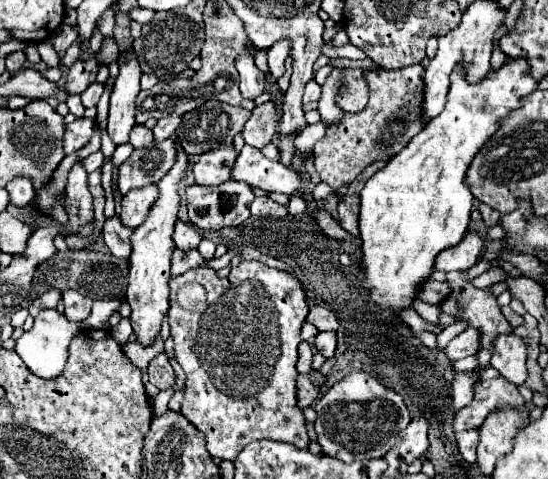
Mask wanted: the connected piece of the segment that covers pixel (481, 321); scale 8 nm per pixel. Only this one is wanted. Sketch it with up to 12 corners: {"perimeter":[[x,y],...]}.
{"perimeter":[[449,273],[441,313],[479,329],[479,367],[493,341],[513,333],[489,289]]}

